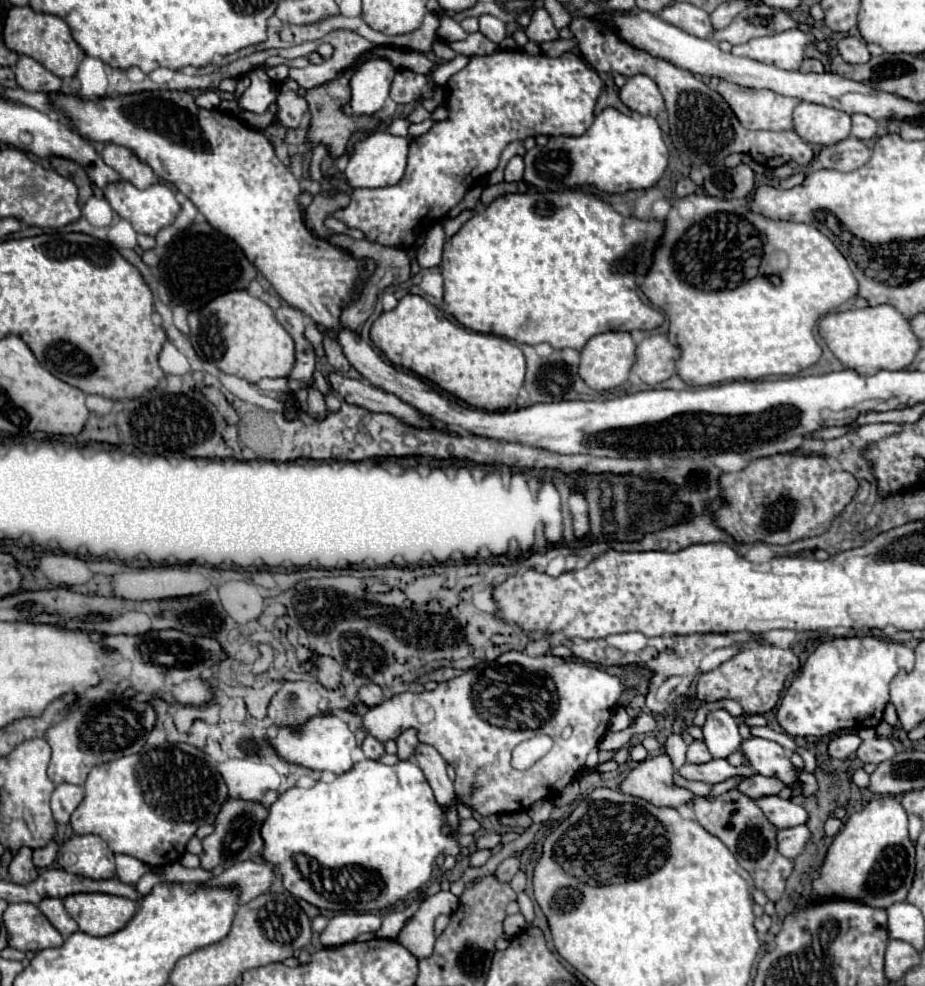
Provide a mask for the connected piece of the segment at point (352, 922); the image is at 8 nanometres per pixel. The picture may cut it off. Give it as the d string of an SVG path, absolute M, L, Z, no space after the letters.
M343 913L334 915L327 929L321 933L323 945L351 943L361 933L375 933L381 927L382 919L373 913Z

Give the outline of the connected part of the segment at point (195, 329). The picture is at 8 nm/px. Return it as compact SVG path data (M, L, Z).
M245 289L211 299L205 307L193 309L187 321L189 341L195 353L223 373L259 383L265 377L287 377L295 365L293 339L275 319L273 309L261 299L251 297Z

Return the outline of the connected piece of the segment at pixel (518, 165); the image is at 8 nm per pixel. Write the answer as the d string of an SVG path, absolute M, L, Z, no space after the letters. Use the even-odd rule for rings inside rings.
M513 157L507 167L505 167L505 181L521 181L523 177L523 159L521 157Z

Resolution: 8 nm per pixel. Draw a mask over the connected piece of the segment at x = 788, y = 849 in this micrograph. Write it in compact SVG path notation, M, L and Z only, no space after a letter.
M805 825L791 827L791 829L779 829L779 835L777 835L781 855L789 859L795 859L797 855L801 855L809 839L811 839L811 831Z

